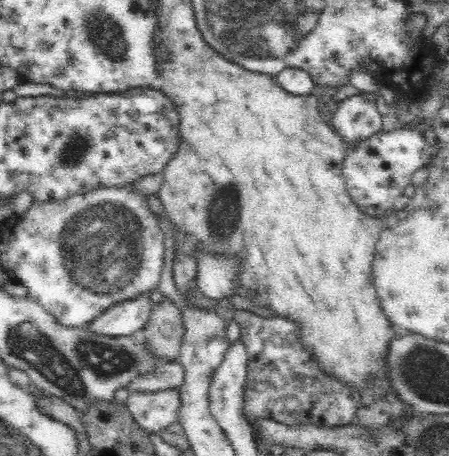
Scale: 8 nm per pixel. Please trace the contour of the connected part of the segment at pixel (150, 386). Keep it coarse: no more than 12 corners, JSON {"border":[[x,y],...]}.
{"border":[[159,359],[157,370],[138,376],[128,389],[156,392],[185,380],[177,359]]}

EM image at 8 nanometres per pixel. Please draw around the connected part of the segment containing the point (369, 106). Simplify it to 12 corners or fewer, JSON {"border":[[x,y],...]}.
{"border":[[355,94],[339,102],[329,124],[344,140],[382,131],[376,102]]}

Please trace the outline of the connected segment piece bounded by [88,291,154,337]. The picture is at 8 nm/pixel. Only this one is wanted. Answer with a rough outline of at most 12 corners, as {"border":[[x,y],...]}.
{"border":[[151,292],[106,308],[88,329],[105,336],[142,332]]}

